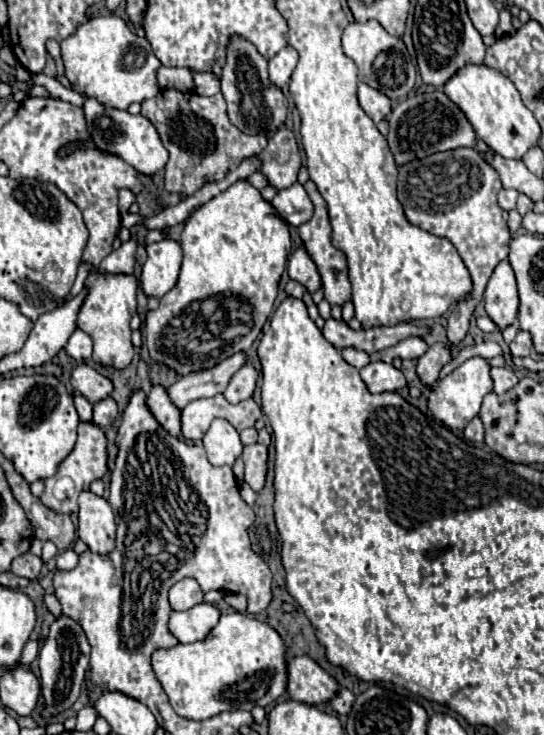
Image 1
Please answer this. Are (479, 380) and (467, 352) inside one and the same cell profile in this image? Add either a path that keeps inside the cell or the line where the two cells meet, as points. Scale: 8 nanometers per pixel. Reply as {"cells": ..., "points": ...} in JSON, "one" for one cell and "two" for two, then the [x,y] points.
{"cells":"two","points":[[438,380],[445,378],[447,374],[451,374],[455,368],[459,368],[469,358],[481,357],[488,361]]}

